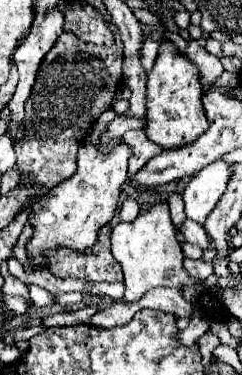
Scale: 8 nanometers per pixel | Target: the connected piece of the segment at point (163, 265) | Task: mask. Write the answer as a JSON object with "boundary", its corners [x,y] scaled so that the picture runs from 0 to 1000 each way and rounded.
{"boundary":[[[566,507],[558,512],[566,539],[583,544],[583,565],[550,592],[500,592],[467,608],[467,629],[459,629],[459,672],[475,683],[475,693],[500,704],[508,715],[508,736],[517,736],[517,805],[558,805],[574,800],[607,773],[649,768],[649,763],[789,763],[814,747],[781,741],[773,725],[756,720],[756,672],[740,645],[723,640],[723,603],[707,592],[698,576],[698,544],[682,533],[682,523],[665,512],[640,507]]]}

